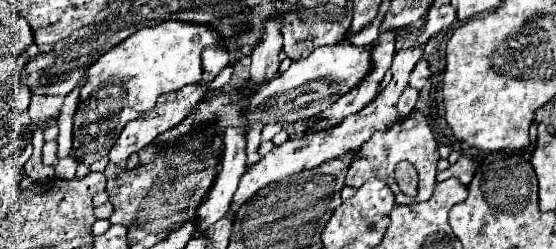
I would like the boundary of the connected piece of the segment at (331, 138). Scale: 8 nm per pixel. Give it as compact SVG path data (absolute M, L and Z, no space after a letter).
M412 32L410 40L404 42L404 48L400 52L396 52L394 56L394 62L392 62L392 80L390 84L374 98L372 104L364 106L364 110L360 110L360 114L352 114L352 118L346 118L340 126L334 126L332 130L324 130L324 134L294 134L294 138L290 136L288 142L284 142L282 146L274 148L272 152L268 152L258 164L254 164L242 178L240 178L240 184L238 184L238 190L232 198L232 206L228 208L228 214L230 212L238 212L240 206L244 202L248 202L258 190L266 188L268 184L274 184L274 182L282 182L302 170L308 170L308 168L316 168L320 166L322 162L326 160L332 160L336 156L342 156L346 152L356 152L360 150L360 146L364 142L368 142L368 138L376 132L376 130L388 130L388 126L392 126L396 120L398 120L398 114L396 114L396 102L400 98L400 94L404 92L406 84L408 84L408 76L412 72L412 68L416 66L416 62L422 58L422 48L410 48L412 42L416 40L418 32Z

